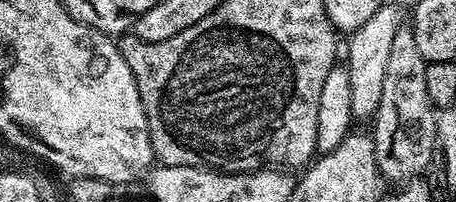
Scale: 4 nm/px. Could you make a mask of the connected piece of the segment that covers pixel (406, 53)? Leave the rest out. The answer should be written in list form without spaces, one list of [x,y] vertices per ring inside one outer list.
[[[411,25],[401,26],[390,56],[386,60],[386,80],[382,80],[382,100],[376,109],[374,125],[370,130],[374,144],[374,156],[385,183],[403,184],[421,177],[427,166],[433,165],[434,138],[437,107],[433,106],[426,92],[426,68],[428,62],[418,49]]]

